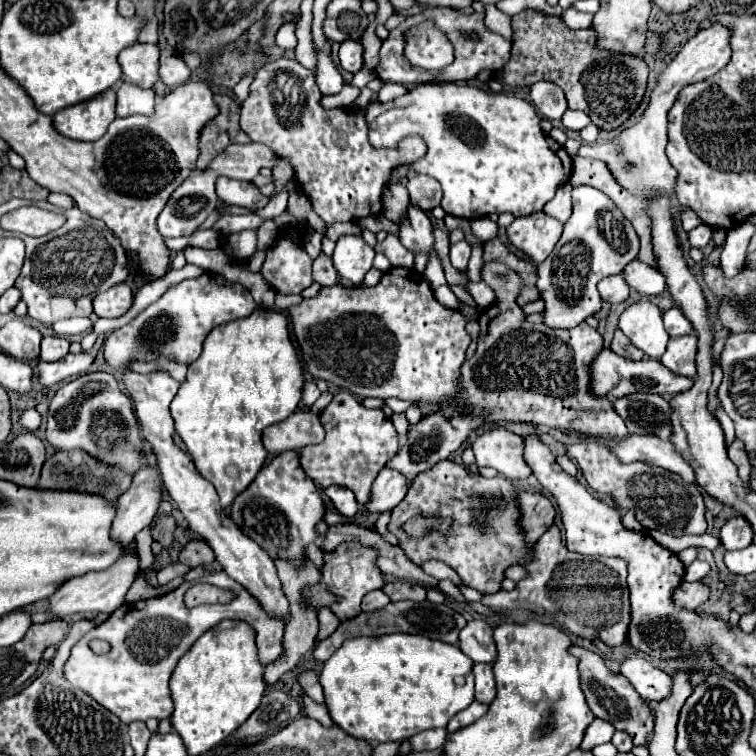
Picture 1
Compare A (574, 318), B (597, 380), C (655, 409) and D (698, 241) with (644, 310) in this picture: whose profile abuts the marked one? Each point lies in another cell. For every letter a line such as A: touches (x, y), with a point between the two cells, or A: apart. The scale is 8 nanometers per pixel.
A: apart
B: touches (652, 358)
C: apart
D: apart

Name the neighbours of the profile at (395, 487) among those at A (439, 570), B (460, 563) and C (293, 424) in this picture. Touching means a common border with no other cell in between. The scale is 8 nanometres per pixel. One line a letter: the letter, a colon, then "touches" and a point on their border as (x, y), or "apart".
A: apart
B: touches (402, 499)
C: apart

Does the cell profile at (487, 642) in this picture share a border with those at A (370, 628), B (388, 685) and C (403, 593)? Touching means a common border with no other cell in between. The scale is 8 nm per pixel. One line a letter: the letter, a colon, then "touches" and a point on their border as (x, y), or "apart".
A: touches (460, 632)
B: touches (465, 653)
C: apart

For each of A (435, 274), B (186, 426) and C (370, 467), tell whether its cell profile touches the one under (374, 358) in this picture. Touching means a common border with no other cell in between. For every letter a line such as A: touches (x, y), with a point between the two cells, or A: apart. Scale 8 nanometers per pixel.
A: touches (427, 281)
B: touches (294, 344)
C: touches (350, 393)

